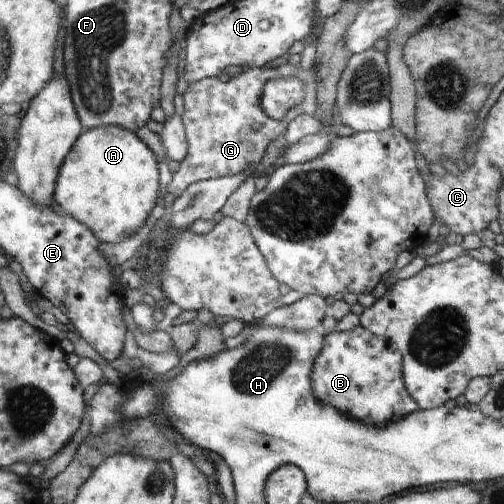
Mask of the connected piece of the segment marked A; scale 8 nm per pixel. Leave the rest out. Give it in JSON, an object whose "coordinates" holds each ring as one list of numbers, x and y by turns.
{"coordinates":[[99,126,82,132,74,143,60,170,60,178,56,186,56,202,64,213,69,213,74,220,82,221,90,228,101,243,122,242,138,232,149,222,150,210,156,206,156,198,160,192,158,180,158,160,142,140,134,132,119,126]]}

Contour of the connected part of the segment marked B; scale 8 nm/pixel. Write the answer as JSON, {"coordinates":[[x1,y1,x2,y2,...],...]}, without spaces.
{"coordinates":[[362,326,346,332,332,331,325,335,324,350,318,355,316,366,313,367,312,379,318,400,361,420,362,424,384,428,386,424,402,420,404,416,420,410,417,401,410,396,405,386,404,354,401,349,393,340,379,337]]}

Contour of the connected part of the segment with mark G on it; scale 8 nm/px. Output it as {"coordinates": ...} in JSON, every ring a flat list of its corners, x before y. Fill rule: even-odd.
{"coordinates":[[288,61,271,65,270,68,242,68,236,76,230,76,226,82,219,77,206,78,197,83,190,83,183,94,184,112,181,115,187,138,188,152,180,162,178,171,170,175,166,183,167,195,181,196,192,183,208,179,238,176,250,168,250,164,258,164,266,146,286,130,286,124,300,115,316,118,318,110,319,73,314,63,304,69,300,64,291,66],[296,78,306,86,306,98,290,108,280,120,274,120,262,108,264,86,268,79]]}

